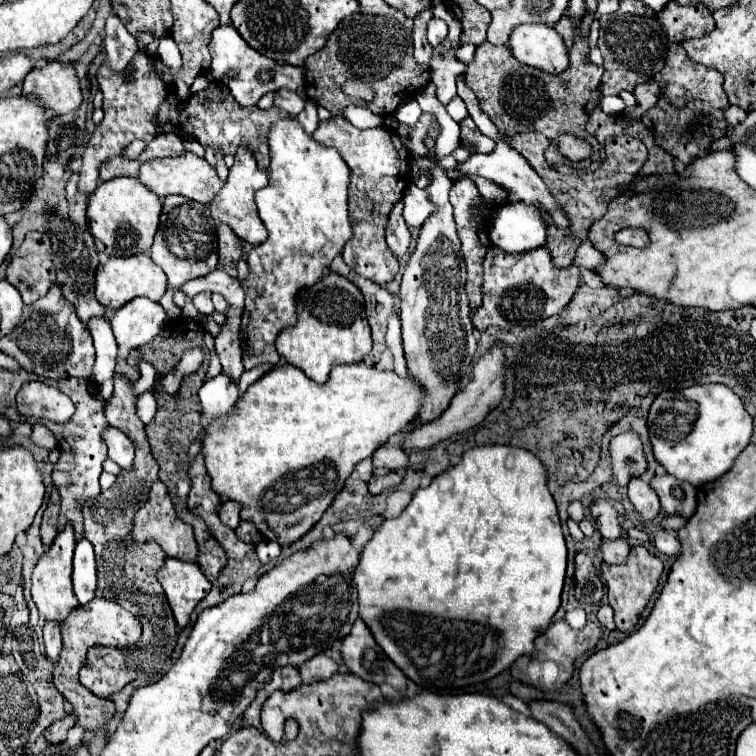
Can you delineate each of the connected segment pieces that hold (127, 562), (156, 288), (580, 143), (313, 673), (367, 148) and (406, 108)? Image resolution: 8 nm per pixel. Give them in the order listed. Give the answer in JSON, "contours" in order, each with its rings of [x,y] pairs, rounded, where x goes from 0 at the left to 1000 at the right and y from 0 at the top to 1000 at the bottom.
{"contours":[[[[152,499],[152,517],[149,517],[149,525],[139,533],[139,552],[146,563],[159,566],[179,589],[179,615],[173,623],[160,623],[155,628],[155,639],[144,649],[134,652],[128,660],[115,663],[110,673],[112,713],[120,716],[126,726],[126,742],[128,742],[126,787],[157,798],[171,811],[184,816],[189,827],[189,840],[176,853],[181,858],[120,856],[115,861],[115,877],[104,888],[107,906],[136,925],[160,914],[168,903],[179,898],[202,903],[213,893],[218,893],[221,885],[226,882],[226,864],[234,851],[234,824],[218,792],[216,776],[210,774],[205,763],[208,750],[213,750],[218,742],[218,734],[213,724],[208,724],[208,718],[202,716],[181,718],[173,710],[176,681],[184,676],[187,665],[192,665],[197,655],[197,644],[200,639],[208,636],[208,623],[210,623],[210,615],[202,607],[200,594],[197,594],[192,562],[179,549],[179,530],[181,525],[173,517],[173,507],[160,499]]],[[[173,337],[173,340],[144,340],[139,351],[128,353],[126,364],[126,393],[131,401],[144,409],[155,411],[165,401],[171,401],[179,393],[194,393],[200,398],[210,398],[221,382],[221,366],[210,351],[200,345],[197,337]]],[[[742,179],[742,181],[739,181],[739,197],[742,197],[742,202],[745,202],[753,213],[758,213],[758,216],[779,208],[782,200],[784,200],[779,189],[774,189],[771,184],[758,181],[758,179]]],[[[417,866],[414,872],[409,872],[406,877],[401,877],[396,882],[396,893],[401,903],[414,903],[414,901],[425,901],[425,898],[435,898],[438,893],[446,890],[446,877],[433,869],[433,866]]],[[[451,155],[425,160],[414,181],[419,181],[425,192],[446,197],[464,226],[462,287],[467,298],[467,313],[451,335],[454,343],[475,364],[491,369],[493,374],[512,377],[525,364],[528,348],[525,340],[515,335],[515,327],[509,321],[509,292],[515,279],[533,261],[533,253],[541,245],[541,226],[533,221],[533,216],[538,213],[538,200],[528,181],[512,168],[472,171]]],[[[546,131],[546,134],[541,134],[541,136],[533,136],[528,144],[525,144],[525,160],[528,163],[533,163],[533,165],[549,165],[552,163],[552,157],[554,157],[554,152],[557,152],[557,142],[554,142],[554,136]]]]}

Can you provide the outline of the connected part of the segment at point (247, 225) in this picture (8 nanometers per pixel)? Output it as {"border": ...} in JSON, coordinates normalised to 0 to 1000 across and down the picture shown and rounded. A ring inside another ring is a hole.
{"border":[[[316,194],[311,202],[311,216],[303,224],[300,242],[295,245],[290,258],[276,269],[279,287],[292,295],[300,295],[316,316],[321,316],[332,324],[345,324],[353,316],[353,306],[340,284],[340,271],[337,271],[335,261],[337,261],[337,253],[351,247],[351,242],[353,242],[353,229],[345,221],[340,221],[335,202],[327,194]]]}

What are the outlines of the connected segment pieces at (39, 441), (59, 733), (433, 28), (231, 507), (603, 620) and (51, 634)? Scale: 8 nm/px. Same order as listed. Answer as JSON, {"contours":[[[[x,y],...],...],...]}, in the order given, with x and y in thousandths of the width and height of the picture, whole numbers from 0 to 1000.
{"contours":[[[[44,562],[44,570],[41,570],[41,583],[49,589],[49,591],[60,591],[60,594],[73,594],[75,591],[75,583],[70,578],[70,573],[57,565],[57,562]]],[[[90,944],[81,952],[74,954],[62,964],[65,970],[65,978],[62,983],[82,983],[87,978],[89,970],[93,963],[101,958],[99,944]]],[[[570,25],[565,33],[565,52],[570,62],[578,62],[591,49],[591,30],[586,25]]],[[[298,663],[295,668],[292,668],[292,676],[290,676],[290,687],[295,689],[295,692],[300,692],[300,697],[313,697],[316,694],[316,676],[319,676],[319,671],[311,665],[311,663]]],[[[798,798],[798,800],[795,800],[795,806],[790,808],[790,819],[792,819],[792,824],[795,824],[800,832],[806,832],[806,835],[813,832],[813,824],[811,824],[811,806],[808,806],[806,798]]],[[[60,824],[57,827],[57,845],[60,845],[60,861],[65,872],[73,877],[81,864],[81,837],[78,837],[78,824]]]]}

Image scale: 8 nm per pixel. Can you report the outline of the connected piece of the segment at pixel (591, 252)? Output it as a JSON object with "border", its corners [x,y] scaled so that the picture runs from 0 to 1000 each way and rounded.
{"border":[[[771,319],[771,321],[766,324],[763,340],[761,340],[761,348],[763,348],[766,353],[774,353],[774,356],[779,356],[779,358],[787,358],[798,345],[800,345],[798,337],[795,337],[779,319]]]}

